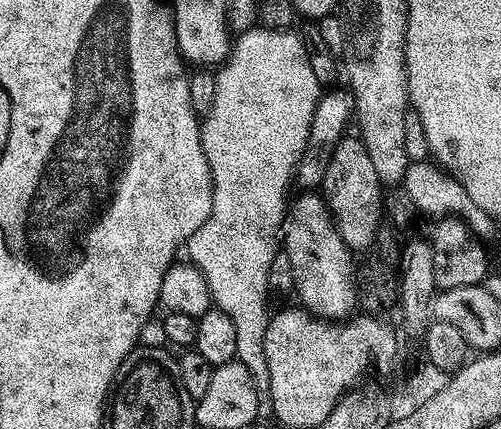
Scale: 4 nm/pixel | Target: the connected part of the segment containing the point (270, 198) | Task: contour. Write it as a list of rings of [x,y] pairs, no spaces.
[[[261,26],[246,31],[231,44],[228,58],[219,68],[221,71],[215,72],[214,105],[203,116],[200,125],[202,149],[212,174],[212,212],[186,244],[187,258],[204,274],[206,285],[210,285],[213,304],[234,321],[234,333],[238,337],[236,358],[250,369],[264,405],[270,404],[270,369],[266,369],[266,349],[262,349],[270,318],[270,265],[284,226],[288,183],[290,187],[298,161],[306,149],[310,121],[322,94],[322,85],[318,77],[314,77],[314,69],[310,69],[309,48],[304,48],[303,41],[292,34],[291,30],[268,31]]]

